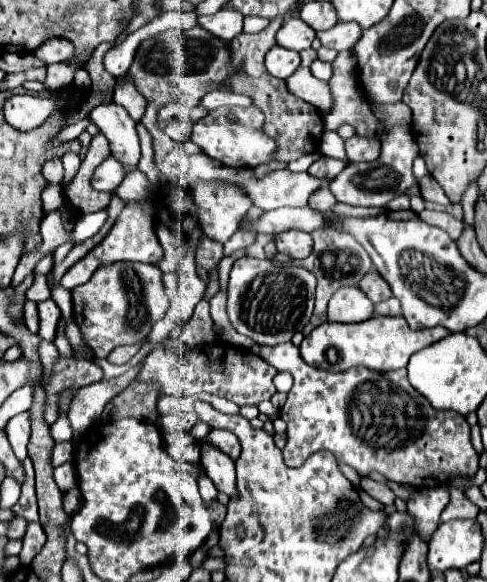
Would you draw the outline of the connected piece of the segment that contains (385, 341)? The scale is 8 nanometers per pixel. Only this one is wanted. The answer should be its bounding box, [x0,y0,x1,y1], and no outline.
[300,317,450,371]

